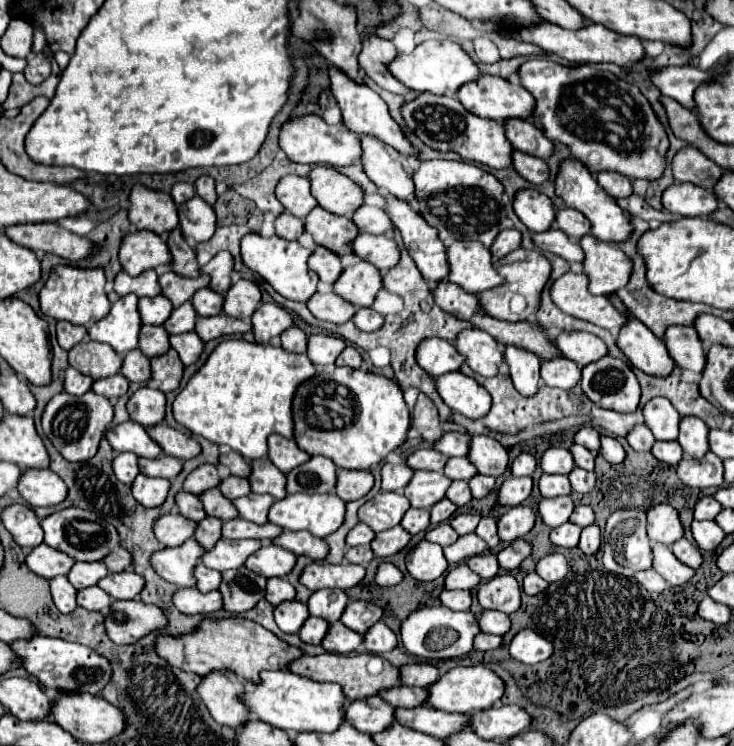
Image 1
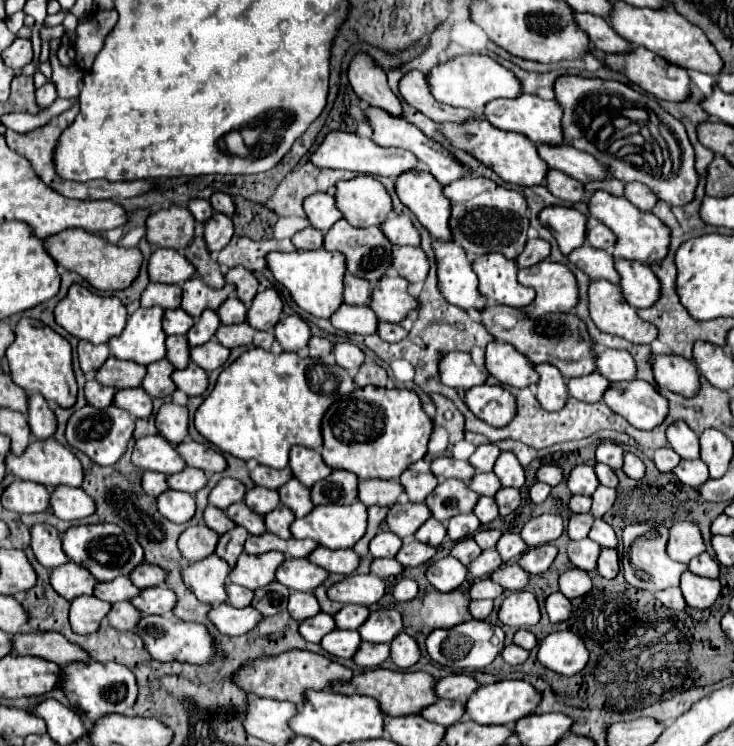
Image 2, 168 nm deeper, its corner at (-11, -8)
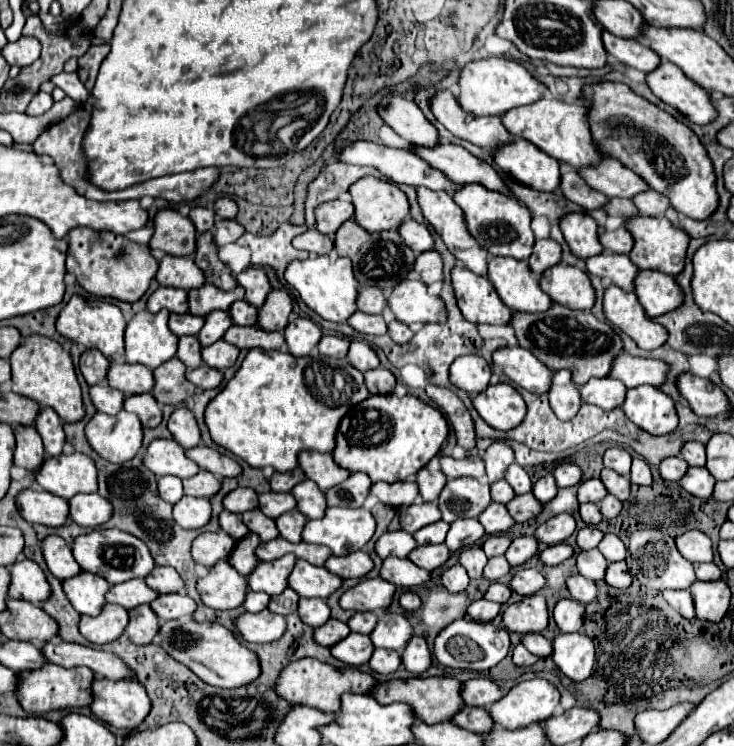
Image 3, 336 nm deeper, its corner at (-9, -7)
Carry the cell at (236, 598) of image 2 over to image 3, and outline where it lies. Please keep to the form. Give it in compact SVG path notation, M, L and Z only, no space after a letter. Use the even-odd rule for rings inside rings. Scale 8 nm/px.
M246 591L246 603L242 605L246 611L250 611L250 613L256 613L256 611L262 611L262 609L266 609L266 605L268 605L268 599L270 599L270 595L266 595L266 593L256 593L256 591Z

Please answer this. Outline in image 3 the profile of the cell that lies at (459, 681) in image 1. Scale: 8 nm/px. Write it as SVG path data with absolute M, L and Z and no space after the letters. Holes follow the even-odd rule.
M530 679L514 685L488 709L496 727L518 729L548 719L560 701L560 693L546 679Z

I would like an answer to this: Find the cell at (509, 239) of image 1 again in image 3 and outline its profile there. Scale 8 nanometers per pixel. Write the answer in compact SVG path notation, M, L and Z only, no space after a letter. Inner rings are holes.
M540 239L534 243L534 251L528 259L528 265L536 275L542 275L548 267L552 267L560 261L560 253L562 253L562 249L556 241Z

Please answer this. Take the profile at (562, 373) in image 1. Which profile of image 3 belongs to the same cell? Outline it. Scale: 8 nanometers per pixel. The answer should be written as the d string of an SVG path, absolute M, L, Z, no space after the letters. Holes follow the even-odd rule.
M612 377L590 379L580 387L580 395L584 403L592 403L602 409L614 409L614 407L620 407L620 403L624 401L626 387L622 381Z

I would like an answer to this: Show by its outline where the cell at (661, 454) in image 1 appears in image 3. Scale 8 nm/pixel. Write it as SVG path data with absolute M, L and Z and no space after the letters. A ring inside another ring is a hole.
M688 467L686 475L680 479L680 485L696 497L708 499L712 495L716 479L710 475L710 471L706 467Z

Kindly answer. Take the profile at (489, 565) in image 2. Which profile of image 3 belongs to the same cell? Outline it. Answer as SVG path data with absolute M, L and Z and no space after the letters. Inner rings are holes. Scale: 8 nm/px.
M494 557L494 559L488 559L488 563L484 567L484 577L490 581L498 581L508 571L510 571L510 565L508 565L506 557Z

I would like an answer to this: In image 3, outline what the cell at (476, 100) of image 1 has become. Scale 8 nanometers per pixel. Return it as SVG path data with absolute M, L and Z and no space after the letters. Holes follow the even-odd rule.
M540 99L530 107L516 107L514 111L506 111L506 115L502 115L502 125L514 137L522 137L534 143L550 157L558 161L566 161L570 167L580 169L584 165L594 165L604 157L592 145L586 113L588 109L584 103L562 103L556 99Z

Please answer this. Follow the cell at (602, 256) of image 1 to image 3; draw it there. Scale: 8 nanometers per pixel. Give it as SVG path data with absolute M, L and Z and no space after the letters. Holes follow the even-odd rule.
M640 269L638 271L638 279L634 279L634 293L640 301L640 305L644 307L648 317L658 317L664 315L676 307L682 305L682 291L680 287L674 283L674 277L660 273L660 271L650 271L650 269Z

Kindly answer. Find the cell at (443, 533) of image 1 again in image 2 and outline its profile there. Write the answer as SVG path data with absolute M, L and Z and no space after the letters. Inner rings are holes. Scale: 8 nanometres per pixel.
M466 538L466 540L456 542L456 546L452 548L452 556L458 558L464 566L468 566L480 554L482 554L482 548L472 538Z

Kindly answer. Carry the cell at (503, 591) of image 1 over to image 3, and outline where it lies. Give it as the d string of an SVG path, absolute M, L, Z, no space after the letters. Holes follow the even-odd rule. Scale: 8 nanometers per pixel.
M540 593L524 597L520 603L512 603L504 609L502 621L508 631L516 633L540 633L548 625L546 601Z

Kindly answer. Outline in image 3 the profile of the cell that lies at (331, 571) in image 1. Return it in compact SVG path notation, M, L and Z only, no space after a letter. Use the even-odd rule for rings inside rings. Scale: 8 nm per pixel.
M380 577L362 579L340 597L340 607L350 611L376 611L390 605L396 587Z

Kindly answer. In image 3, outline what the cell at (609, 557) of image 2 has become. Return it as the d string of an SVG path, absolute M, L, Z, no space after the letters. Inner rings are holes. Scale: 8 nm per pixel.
M622 561L622 563L608 563L608 569L606 569L606 575L604 575L604 581L612 587L618 587L618 589L626 589L630 583L632 583L632 575L628 571L628 565Z

